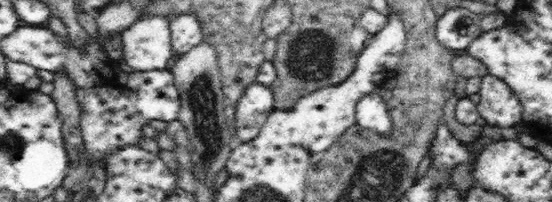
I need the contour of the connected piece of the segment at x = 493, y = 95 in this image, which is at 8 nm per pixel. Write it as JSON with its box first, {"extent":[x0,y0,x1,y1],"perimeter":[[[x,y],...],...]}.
{"extent":[476,75,523,127],"perimeter":[[[485,75],[482,78],[480,102],[476,107],[479,117],[492,127],[510,127],[520,124],[523,105],[506,82],[499,77]]]}

